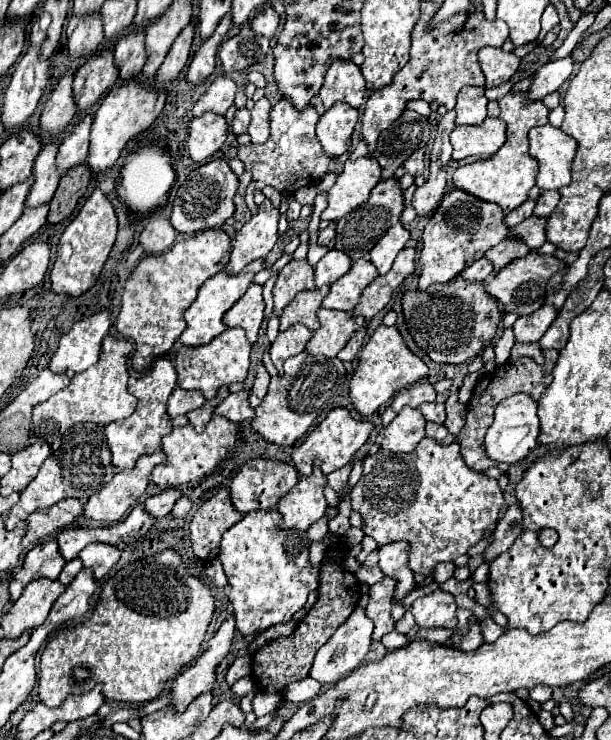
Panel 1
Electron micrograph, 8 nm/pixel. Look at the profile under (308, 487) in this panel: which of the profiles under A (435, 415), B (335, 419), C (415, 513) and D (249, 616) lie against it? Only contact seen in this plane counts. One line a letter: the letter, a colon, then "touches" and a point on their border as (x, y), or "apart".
A: apart
B: touches (313, 468)
C: apart
D: touches (286, 528)

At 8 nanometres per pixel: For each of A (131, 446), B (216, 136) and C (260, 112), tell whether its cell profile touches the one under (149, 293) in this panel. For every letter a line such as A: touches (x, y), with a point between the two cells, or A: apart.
A: touches (154, 362)
B: apart
C: apart

